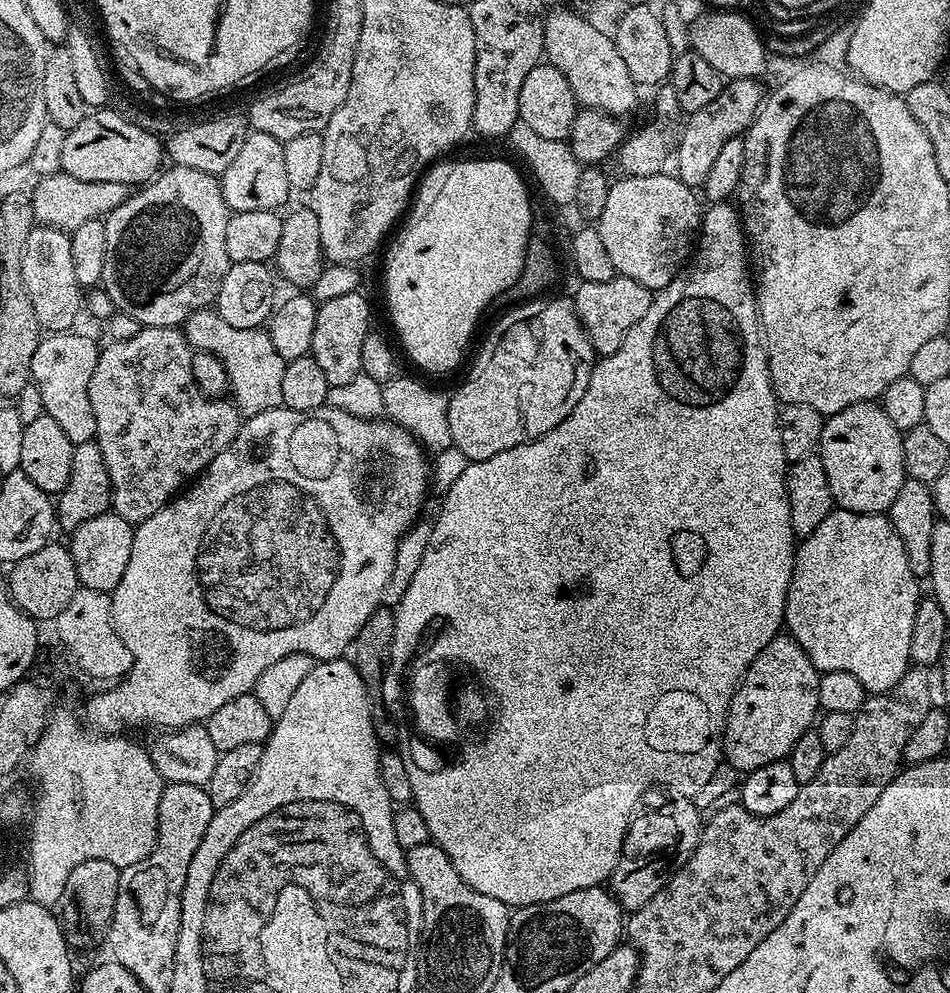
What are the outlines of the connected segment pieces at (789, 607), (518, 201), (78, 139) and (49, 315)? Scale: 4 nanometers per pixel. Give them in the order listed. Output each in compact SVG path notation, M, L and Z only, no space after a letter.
M837 507L826 518L822 518L822 526L814 530L814 534L803 537L796 549L796 561L788 587L788 597L784 607L784 624L787 635L802 646L802 650L810 658L817 672L833 672L842 670L846 674L854 674L858 682L862 682L865 693L875 694L890 690L902 678L902 674L910 667L908 655L910 654L910 630L914 630L914 614L920 605L922 593L918 585L918 578L910 570L910 562L906 562L906 550L902 538L894 530L891 520L884 514L873 514L871 512L851 512L848 508Z
M460 160L457 164L437 163L431 170L423 173L418 184L418 191L399 225L398 231L391 237L392 245L388 248L388 257L384 260L384 292L388 295L388 312L392 315L392 324L404 343L404 352L424 372L452 372L460 364L468 343L472 340L472 331L480 320L480 315L489 311L493 300L502 294L520 276L524 269L524 251L532 228L532 204L528 201L528 192L524 189L524 180L504 160Z
M111 107L89 111L78 126L67 129L65 141L62 142L59 171L85 180L88 184L122 182L129 186L143 186L161 171L166 160L165 145L156 135L155 131L134 126Z
M37 223L22 250L22 282L26 282L26 294L30 294L30 306L34 306L41 329L48 334L75 329L80 308L82 312L82 289L74 278L74 258L70 258L71 241L65 229Z

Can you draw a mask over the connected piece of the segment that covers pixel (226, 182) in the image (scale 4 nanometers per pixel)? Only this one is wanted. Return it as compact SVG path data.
M249 131L242 150L238 150L234 162L219 173L218 179L222 198L232 212L249 212L250 210L280 210L290 197L286 182L286 169L282 150L284 141L271 137L270 134Z

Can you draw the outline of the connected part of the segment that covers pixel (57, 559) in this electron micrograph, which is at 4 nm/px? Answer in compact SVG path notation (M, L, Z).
M49 542L42 549L17 560L7 577L9 595L16 607L38 622L55 621L80 587L71 549L56 543Z

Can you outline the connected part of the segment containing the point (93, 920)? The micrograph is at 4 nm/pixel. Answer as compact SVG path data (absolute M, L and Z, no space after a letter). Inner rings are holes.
M87 859L67 876L63 894L60 896L58 914L71 949L86 948L105 937L111 927L119 881L120 869L106 859Z

